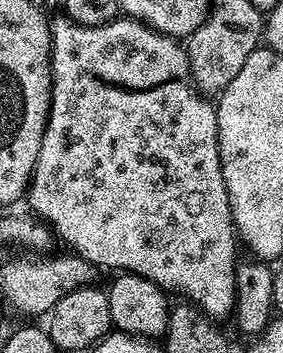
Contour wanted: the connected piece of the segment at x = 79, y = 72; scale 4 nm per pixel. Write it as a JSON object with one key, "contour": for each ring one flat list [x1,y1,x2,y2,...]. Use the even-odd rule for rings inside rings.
{"contour":[[64,16,55,17,49,24,49,75,51,76,51,96,49,115,39,144,39,154,35,160,33,174,27,187,27,202,34,215,49,227,58,243,66,246,66,251,89,261,94,268,106,266,112,272,138,274,151,280,162,290,181,294,184,301,195,304,214,320,229,318,237,303,235,283,235,260,239,239,233,228,233,217,227,196,227,184,223,180,223,168,217,143,217,111,208,97,202,96,193,84,189,74,186,47,176,38,161,34,142,22,128,16,118,16,102,26,81,26]]}

